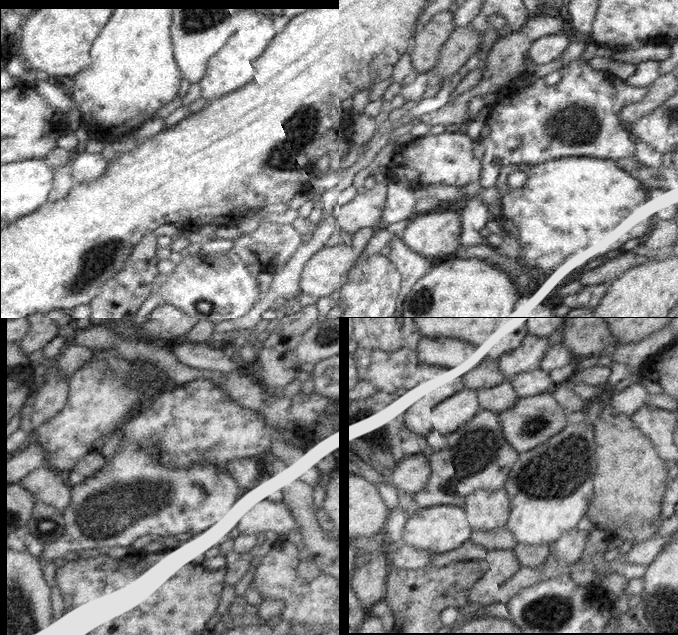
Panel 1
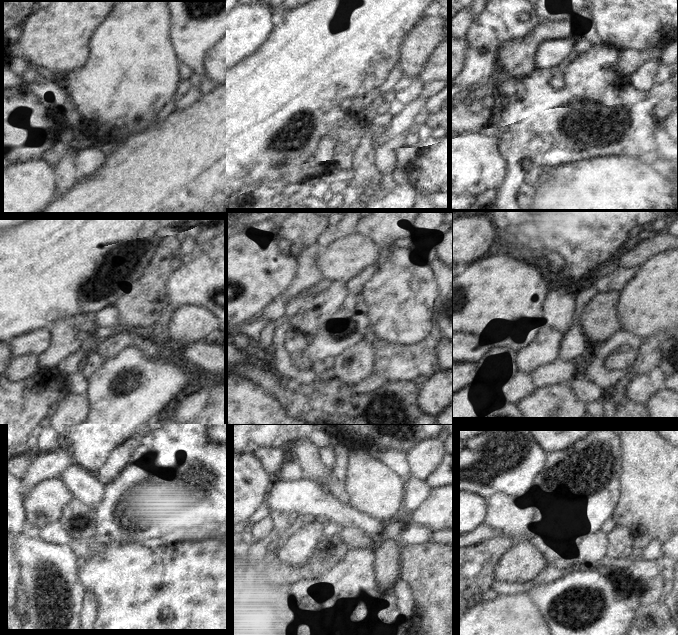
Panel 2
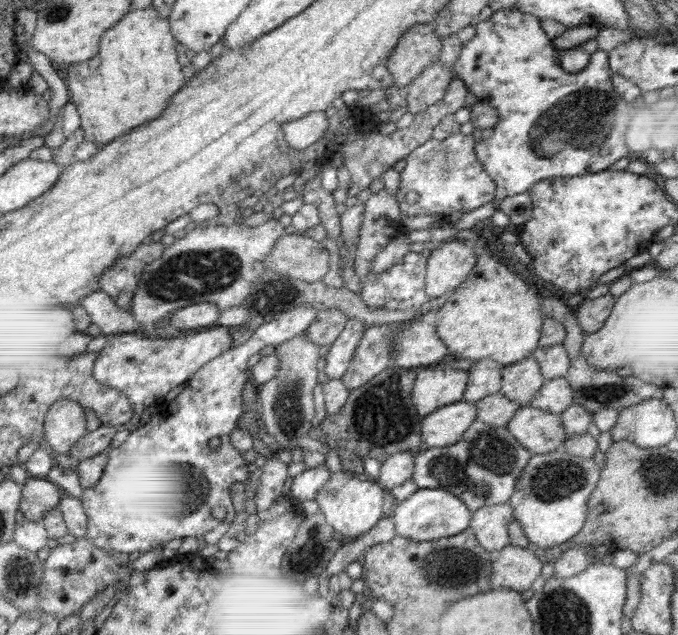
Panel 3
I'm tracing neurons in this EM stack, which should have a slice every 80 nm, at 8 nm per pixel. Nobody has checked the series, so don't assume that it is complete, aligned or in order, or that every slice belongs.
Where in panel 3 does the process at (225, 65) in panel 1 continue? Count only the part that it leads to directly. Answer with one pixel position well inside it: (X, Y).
(269, 9)

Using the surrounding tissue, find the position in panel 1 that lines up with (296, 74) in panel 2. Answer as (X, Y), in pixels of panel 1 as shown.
(299, 77)

